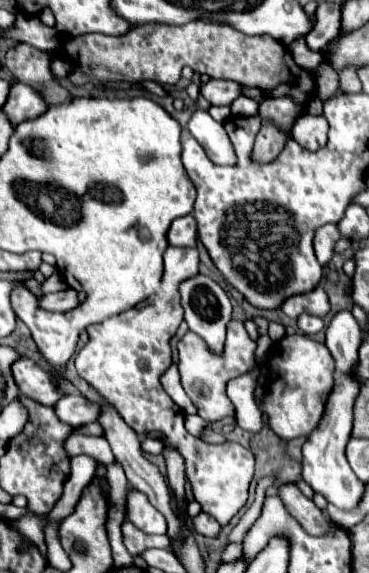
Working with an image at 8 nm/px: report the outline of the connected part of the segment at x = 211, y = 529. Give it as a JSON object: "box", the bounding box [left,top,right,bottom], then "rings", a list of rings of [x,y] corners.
{"box":[193,512,221,538],"rings":[[[201,512],[197,518],[193,518],[193,526],[195,526],[195,530],[199,534],[209,536],[209,538],[219,536],[219,532],[221,532],[221,524],[215,518],[211,518],[209,514],[205,514],[205,512]]]}

